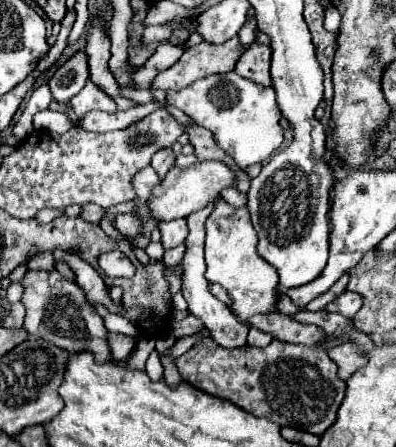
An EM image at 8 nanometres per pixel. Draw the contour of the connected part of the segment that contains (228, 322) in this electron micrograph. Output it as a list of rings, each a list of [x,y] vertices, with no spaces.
[[[213,205],[203,207],[201,211],[191,213],[191,217],[187,217],[187,225],[189,225],[189,237],[187,237],[187,251],[183,257],[183,297],[189,305],[189,311],[205,325],[205,329],[211,333],[211,339],[227,349],[235,349],[235,347],[243,347],[247,343],[247,325],[239,323],[239,319],[229,311],[229,307],[225,303],[221,303],[219,299],[215,299],[209,293],[209,281],[205,279],[205,261],[203,261],[203,241],[205,241],[205,219],[209,217]]]

